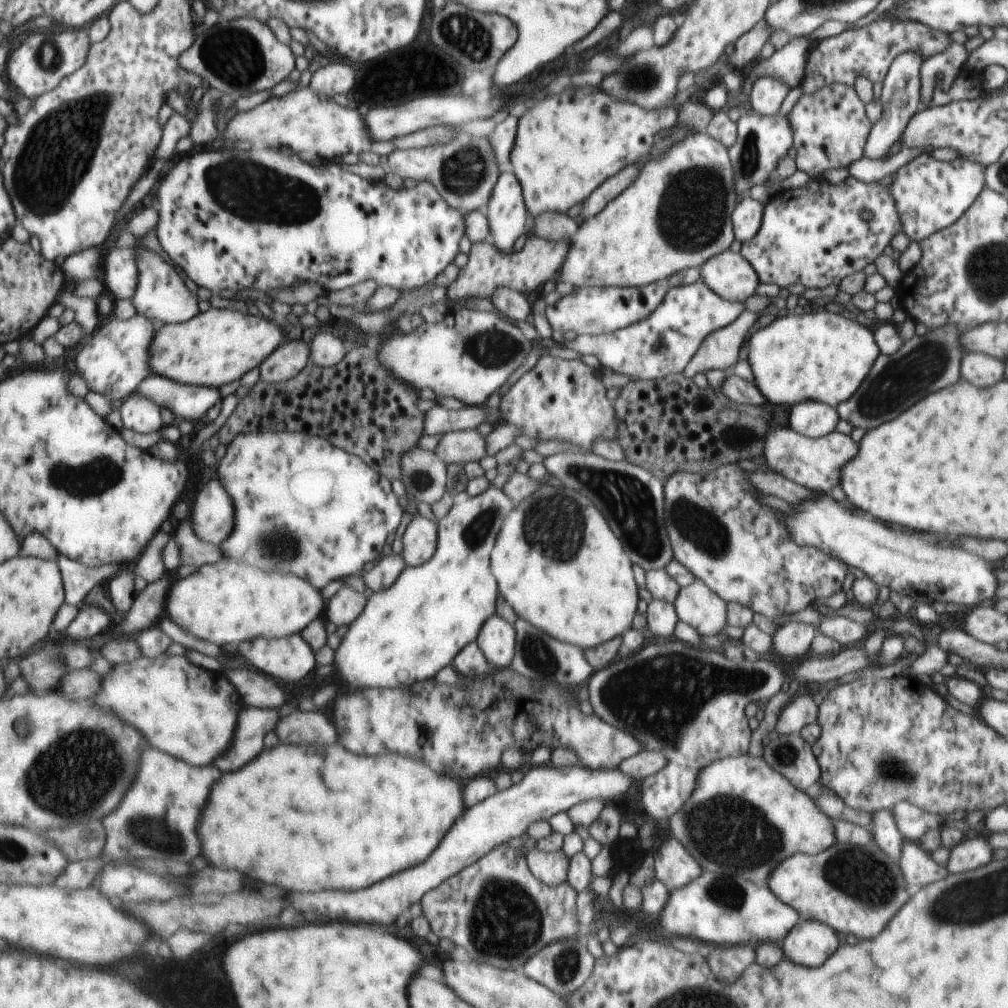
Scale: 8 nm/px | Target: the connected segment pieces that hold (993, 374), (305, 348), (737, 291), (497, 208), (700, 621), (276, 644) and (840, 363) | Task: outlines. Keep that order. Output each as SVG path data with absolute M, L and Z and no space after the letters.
M968 352L959 362L959 376L971 386L993 386L1003 380L1003 361L983 353Z
M293 340L281 345L260 368L260 380L279 384L295 378L311 362L310 344Z
M729 249L707 258L699 270L705 286L729 302L743 303L757 287L754 267L739 253L729 252Z
M502 169L484 210L489 242L499 250L499 254L507 254L517 236L525 234L525 218L529 218L529 212L523 208L525 199L521 198L521 189L513 172Z
M699 579L680 587L672 602L678 620L688 624L699 635L721 633L725 626L725 604Z
M301 633L286 636L285 638L265 638L259 637L253 640L242 642L239 650L247 658L249 664L257 668L257 672L264 672L270 677L277 678L279 682L285 684L299 684L309 674L313 674L315 668L319 669L313 647L302 637Z
M797 310L791 314L777 317L768 325L757 329L748 338L745 345L745 361L750 367L754 384L763 398L773 404L793 406L798 402L820 402L836 407L853 396L870 372L871 366L881 354L871 331L855 322L847 314L834 314L825 310L809 312Z

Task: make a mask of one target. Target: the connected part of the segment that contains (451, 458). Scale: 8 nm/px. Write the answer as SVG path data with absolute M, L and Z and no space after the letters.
M474 429L456 430L443 433L433 454L443 462L443 464L457 464L478 462L485 456L484 436Z

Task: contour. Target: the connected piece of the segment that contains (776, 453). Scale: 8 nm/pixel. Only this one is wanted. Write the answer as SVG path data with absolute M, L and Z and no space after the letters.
M789 428L767 430L763 440L763 452L760 461L773 470L815 493L829 495L831 489L839 483L841 468L851 462L858 453L858 443L853 442L849 435L833 431L819 438L809 438L797 434Z

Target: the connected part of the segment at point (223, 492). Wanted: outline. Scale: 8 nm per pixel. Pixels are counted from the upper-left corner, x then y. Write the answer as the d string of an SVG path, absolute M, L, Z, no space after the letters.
M219 474L199 492L193 526L197 536L213 544L223 544L235 530L235 502L219 480Z

